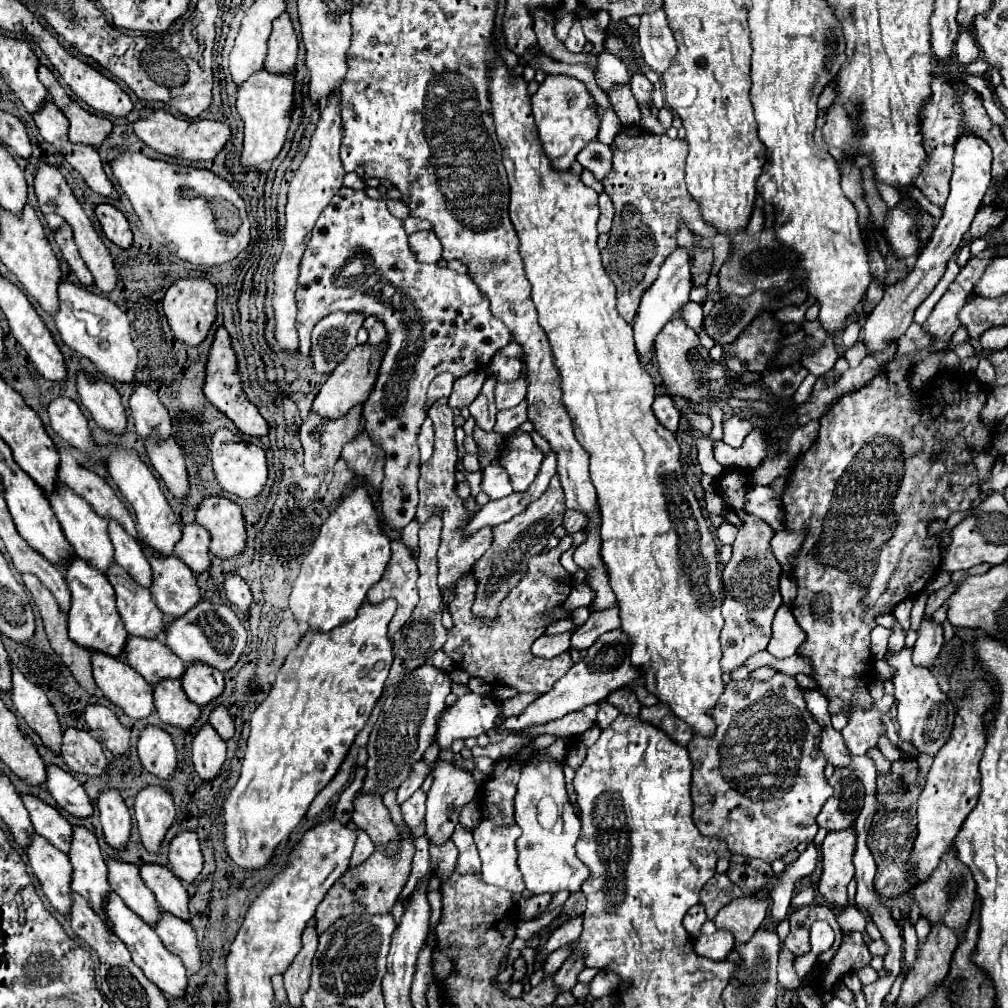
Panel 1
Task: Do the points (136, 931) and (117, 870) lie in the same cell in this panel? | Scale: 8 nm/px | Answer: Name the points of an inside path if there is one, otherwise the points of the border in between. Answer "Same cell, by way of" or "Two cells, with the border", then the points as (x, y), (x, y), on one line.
Two cells, with the border (111, 892), (117, 893), (137, 916), (140, 916), (148, 925), (153, 926)

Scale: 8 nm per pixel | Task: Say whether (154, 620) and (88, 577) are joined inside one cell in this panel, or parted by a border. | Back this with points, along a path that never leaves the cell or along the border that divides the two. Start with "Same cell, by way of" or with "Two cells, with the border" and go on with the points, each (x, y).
Two cells, with the border (105, 572), (110, 585), (114, 588), (117, 610), (129, 635)

